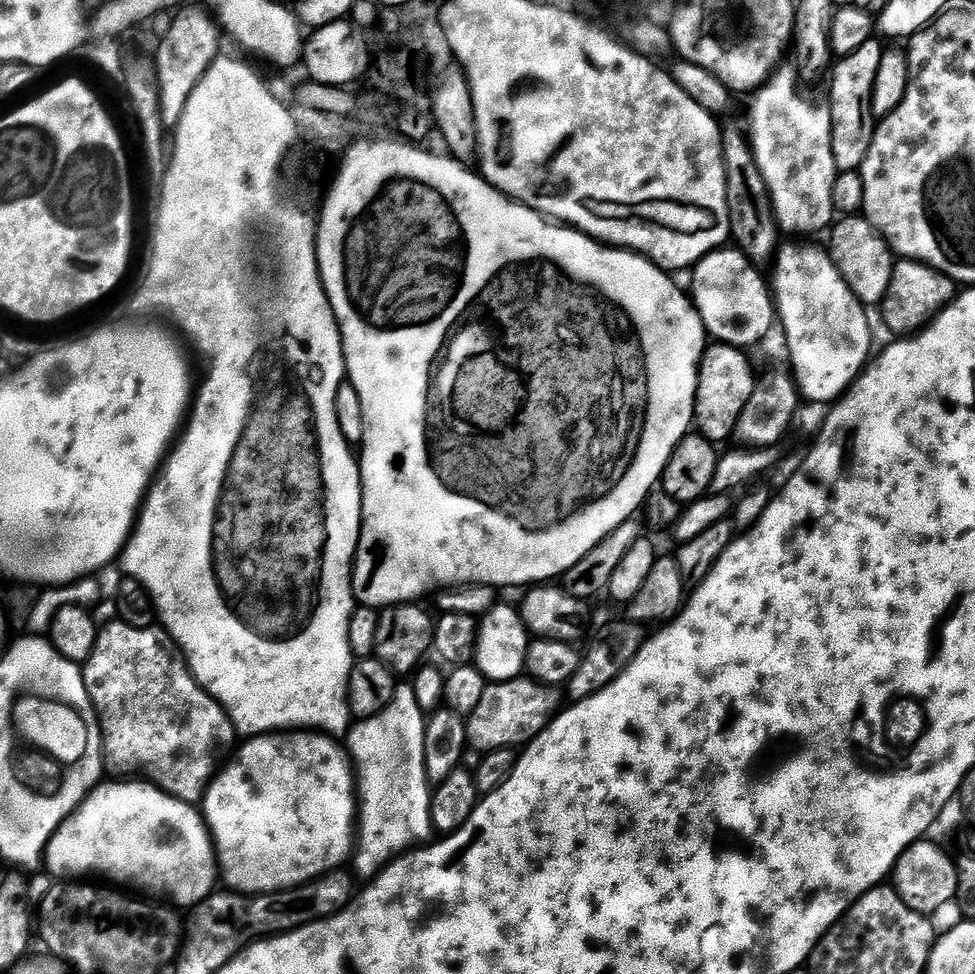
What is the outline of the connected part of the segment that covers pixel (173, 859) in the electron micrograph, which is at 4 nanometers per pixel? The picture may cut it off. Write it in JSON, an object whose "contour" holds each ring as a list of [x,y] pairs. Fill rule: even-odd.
{"contour":[[[104,782],[93,788],[90,795],[80,803],[80,807],[68,817],[59,831],[53,834],[46,853],[46,868],[48,864],[49,870],[56,875],[56,878],[105,876],[106,879],[113,880],[113,882],[108,881],[113,885],[123,886],[125,889],[135,890],[152,898],[163,898],[177,909],[195,909],[196,905],[201,904],[207,896],[213,895],[217,887],[215,884],[218,884],[216,854],[203,815],[193,805],[175,800],[173,796],[169,796],[154,784],[112,783],[116,784]]]}

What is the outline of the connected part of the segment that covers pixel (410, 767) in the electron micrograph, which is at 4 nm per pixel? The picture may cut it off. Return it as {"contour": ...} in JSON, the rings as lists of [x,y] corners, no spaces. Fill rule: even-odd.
{"contour":[[[406,682],[380,713],[353,723],[347,733],[346,752],[358,781],[357,877],[375,878],[397,856],[433,839],[432,792],[424,765],[425,723],[426,712],[418,704],[413,685]]]}

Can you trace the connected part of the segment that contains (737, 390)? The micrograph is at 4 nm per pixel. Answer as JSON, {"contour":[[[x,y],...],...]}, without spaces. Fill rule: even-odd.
{"contour":[[[716,342],[705,347],[698,374],[694,424],[699,435],[705,436],[707,440],[731,441],[738,426],[738,418],[742,418],[742,410],[746,410],[746,402],[750,402],[750,394],[754,394],[757,373],[753,361],[749,357],[748,361],[744,355],[741,349],[729,344]]]}

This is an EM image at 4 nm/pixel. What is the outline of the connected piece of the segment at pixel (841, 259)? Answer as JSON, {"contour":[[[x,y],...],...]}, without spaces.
{"contour":[[[848,214],[837,219],[831,232],[830,255],[837,270],[842,274],[846,286],[850,286],[850,290],[859,298],[861,304],[879,306],[890,286],[894,263],[892,249],[888,247],[888,243],[884,241],[879,230],[860,214]]]}

